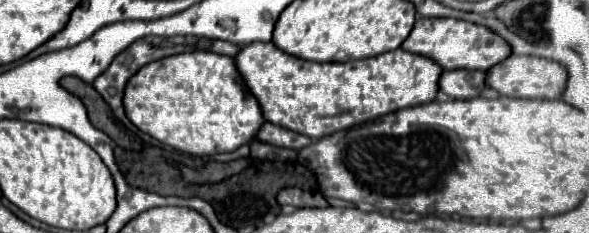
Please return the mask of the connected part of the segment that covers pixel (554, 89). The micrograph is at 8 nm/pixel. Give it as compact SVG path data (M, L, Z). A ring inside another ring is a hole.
M509 55L505 61L493 65L487 71L487 87L495 89L505 97L525 97L525 99L561 99L567 83L567 71L549 59Z

